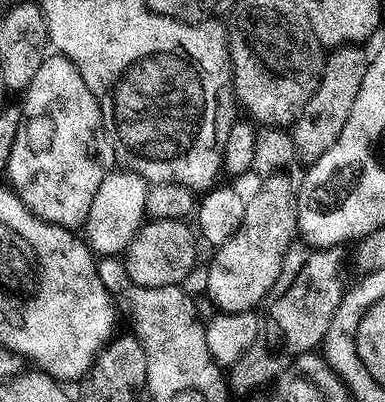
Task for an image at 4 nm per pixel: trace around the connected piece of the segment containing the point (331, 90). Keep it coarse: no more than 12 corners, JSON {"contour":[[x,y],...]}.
{"contour":[[356,44],[325,57],[318,88],[290,127],[296,158],[334,148],[369,55]]}

